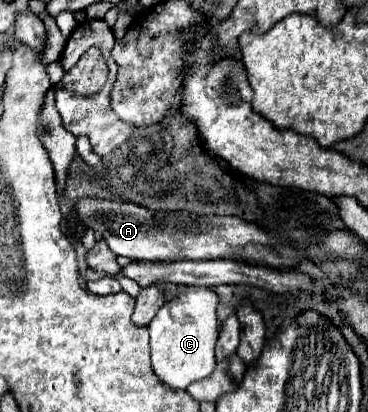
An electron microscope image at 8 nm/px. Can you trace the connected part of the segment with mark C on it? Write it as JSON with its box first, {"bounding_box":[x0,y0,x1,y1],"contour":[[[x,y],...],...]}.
{"bounding_box":[148,286,218,390],"contour":[[[186,286],[184,292],[176,294],[166,302],[152,322],[148,324],[152,368],[156,376],[174,390],[184,390],[190,382],[210,376],[216,358],[214,348],[218,340],[218,318],[216,318],[218,294],[212,286]]]}

